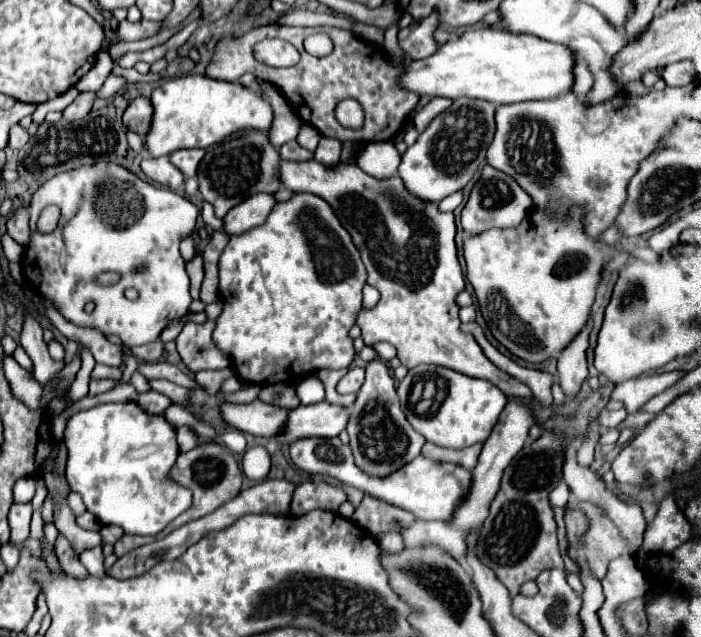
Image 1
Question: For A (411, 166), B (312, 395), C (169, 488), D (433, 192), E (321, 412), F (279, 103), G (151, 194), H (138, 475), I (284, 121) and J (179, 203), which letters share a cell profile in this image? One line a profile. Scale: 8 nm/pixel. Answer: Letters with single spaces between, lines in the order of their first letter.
A D
B
C H
E
F I
G J

